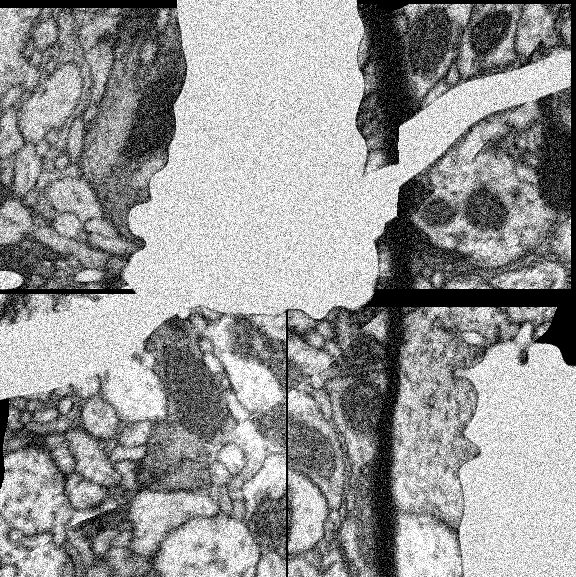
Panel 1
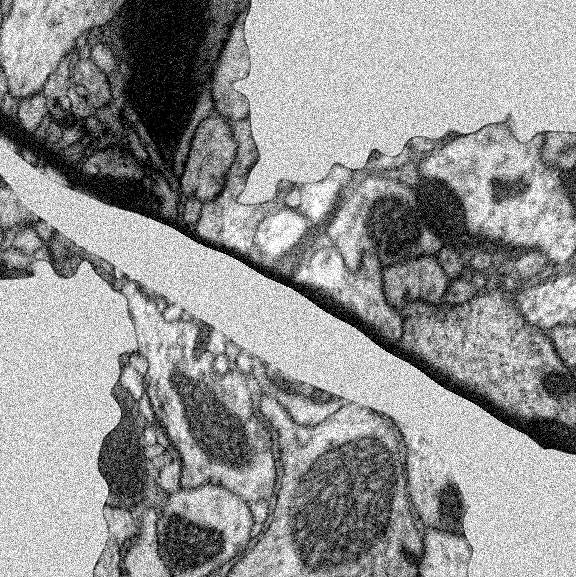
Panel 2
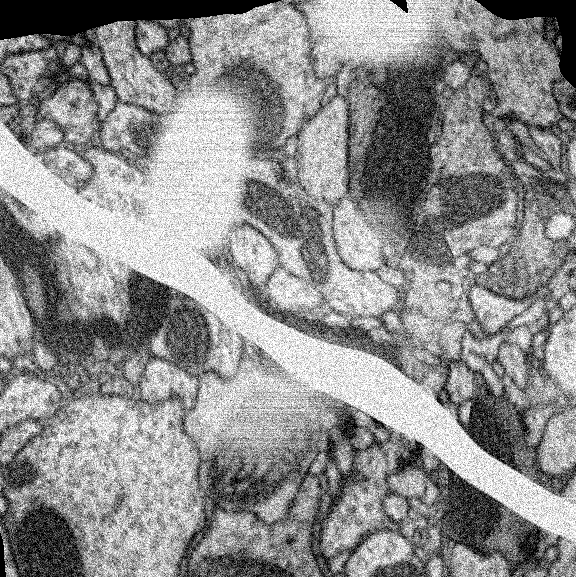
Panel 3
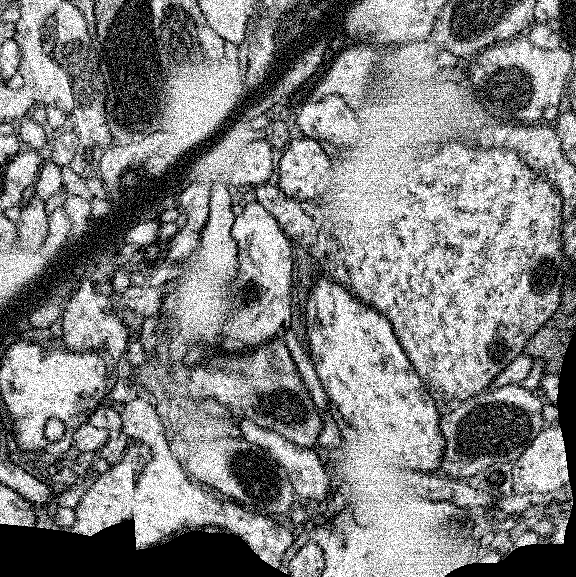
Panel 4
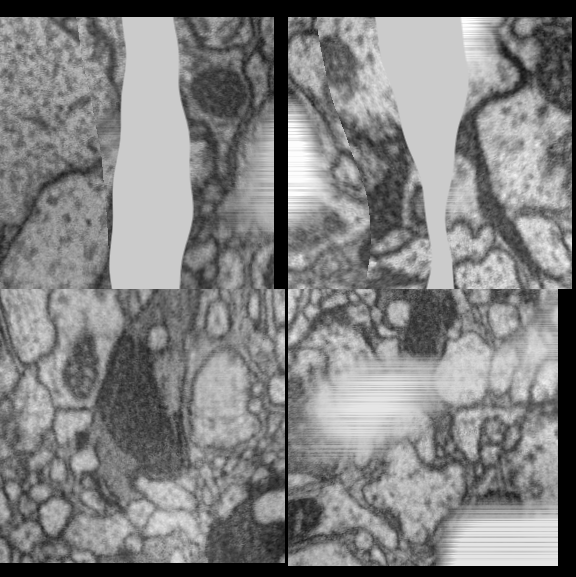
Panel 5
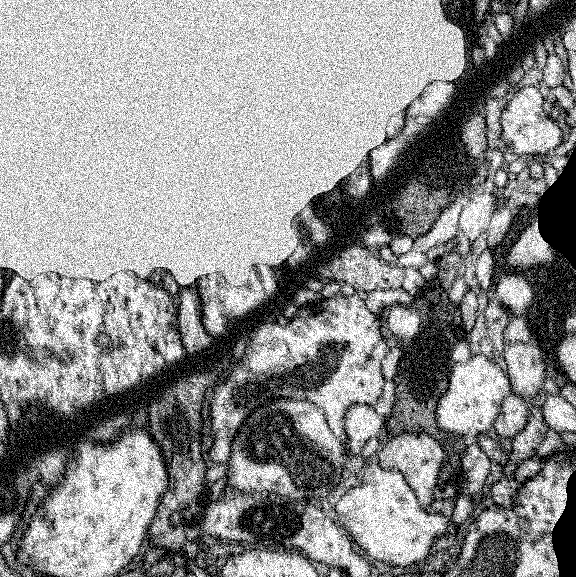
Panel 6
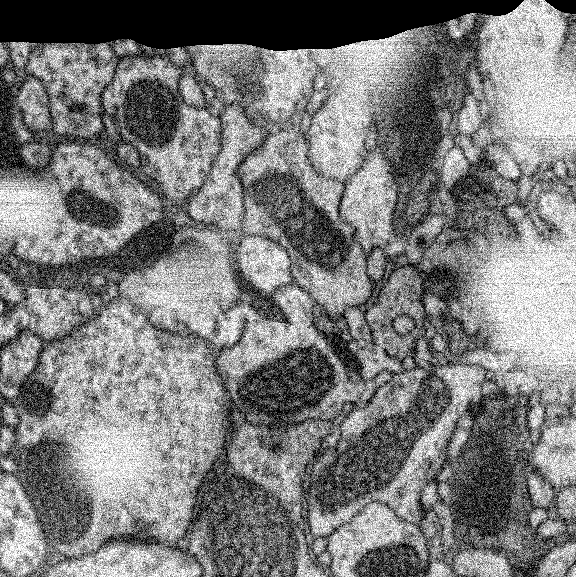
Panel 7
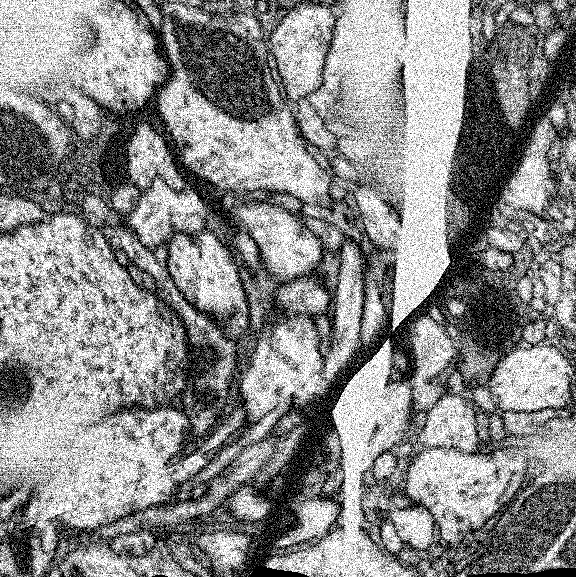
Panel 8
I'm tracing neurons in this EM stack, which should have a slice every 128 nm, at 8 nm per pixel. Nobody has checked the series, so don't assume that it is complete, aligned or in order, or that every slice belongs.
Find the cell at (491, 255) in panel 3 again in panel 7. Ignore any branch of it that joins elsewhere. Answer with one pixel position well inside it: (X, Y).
(435, 307)

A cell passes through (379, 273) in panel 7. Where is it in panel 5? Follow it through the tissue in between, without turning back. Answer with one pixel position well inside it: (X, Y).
(70, 426)

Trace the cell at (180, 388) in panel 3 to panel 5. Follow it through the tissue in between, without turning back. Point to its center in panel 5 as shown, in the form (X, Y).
(421, 258)

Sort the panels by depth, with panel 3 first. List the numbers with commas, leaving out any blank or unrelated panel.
3, 2, 7, 1, 6, 5, 8, 4

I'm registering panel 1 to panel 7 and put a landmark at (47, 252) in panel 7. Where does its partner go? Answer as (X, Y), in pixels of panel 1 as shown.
(505, 252)

